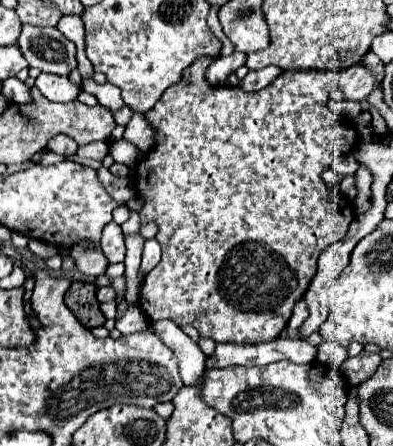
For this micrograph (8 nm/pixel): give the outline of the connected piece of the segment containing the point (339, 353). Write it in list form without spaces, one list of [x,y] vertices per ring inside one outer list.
[[[322,343],[320,347],[318,347],[318,361],[320,363],[328,363],[328,365],[332,365],[332,367],[336,367],[336,369],[340,369],[340,365],[346,361],[346,347],[342,347],[342,345],[336,345],[336,343]]]

